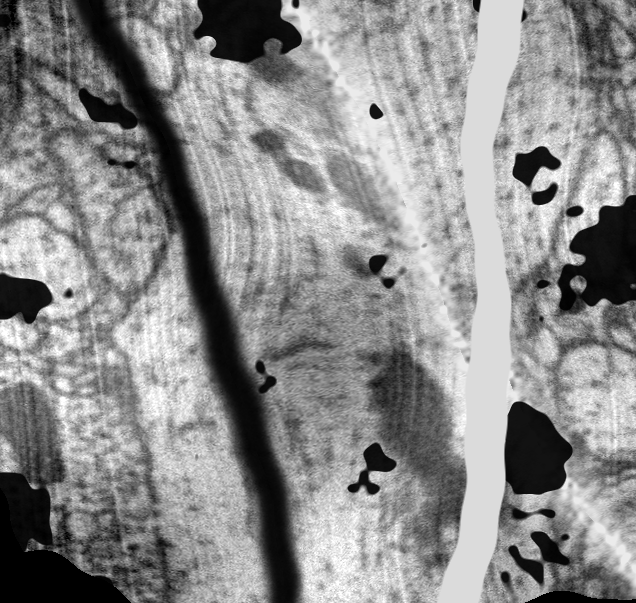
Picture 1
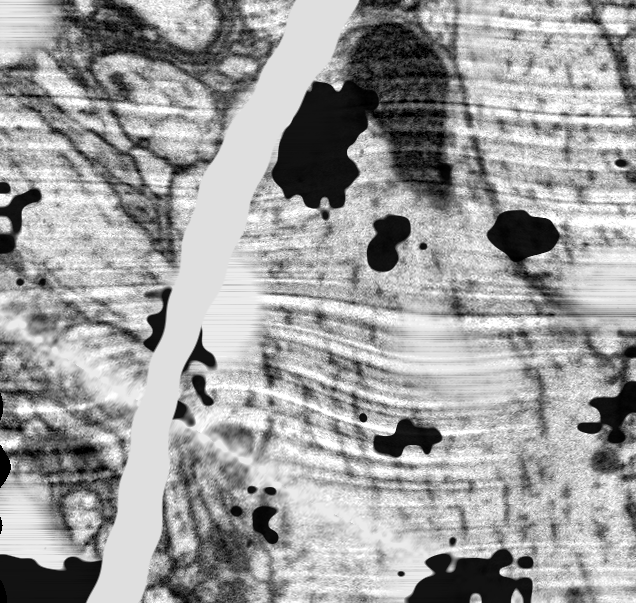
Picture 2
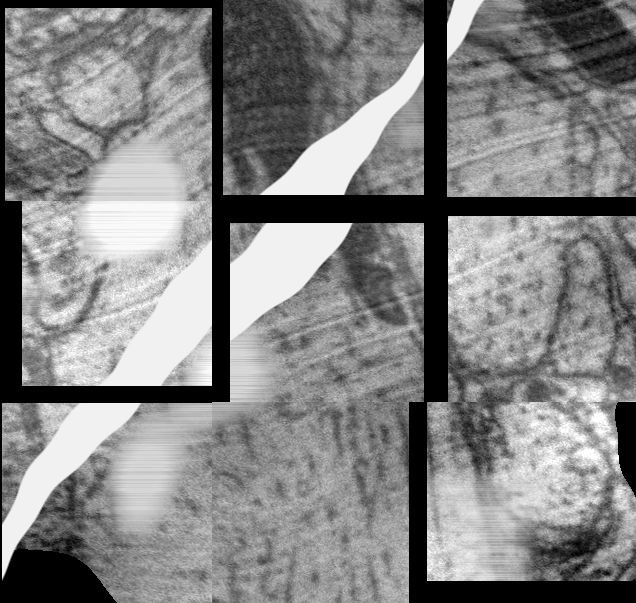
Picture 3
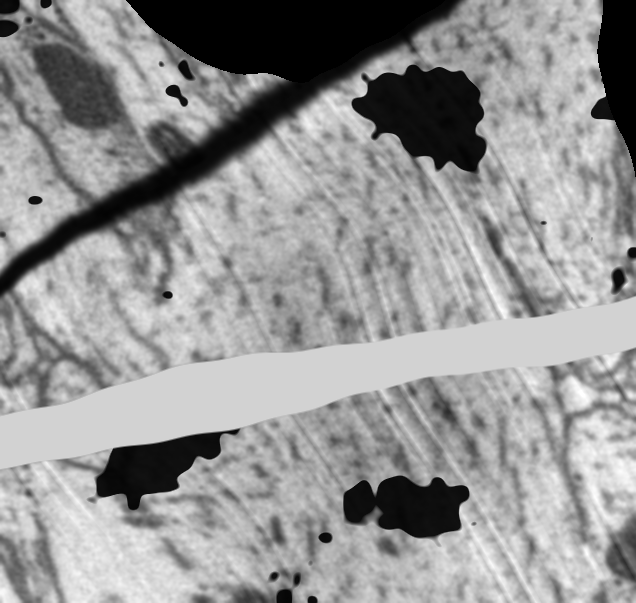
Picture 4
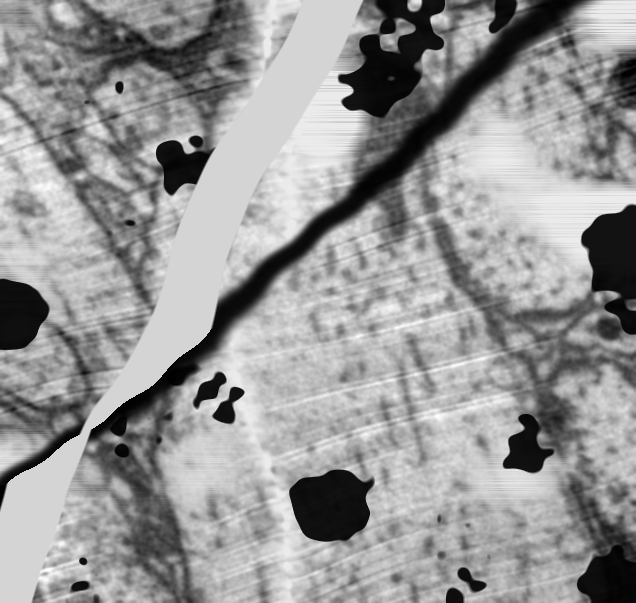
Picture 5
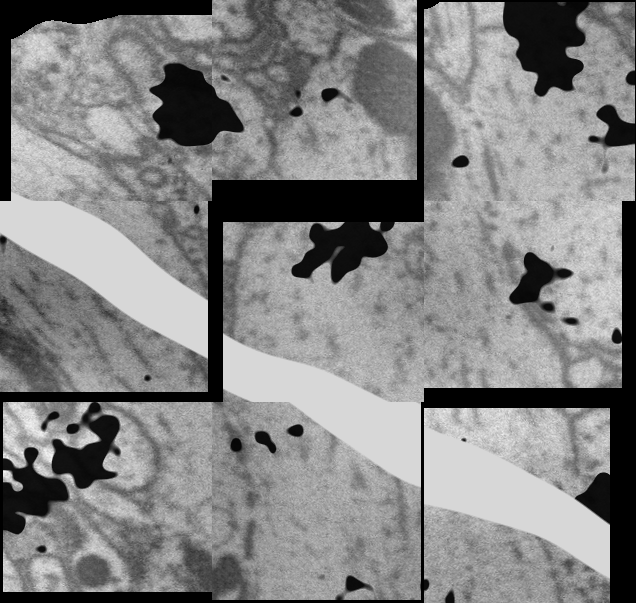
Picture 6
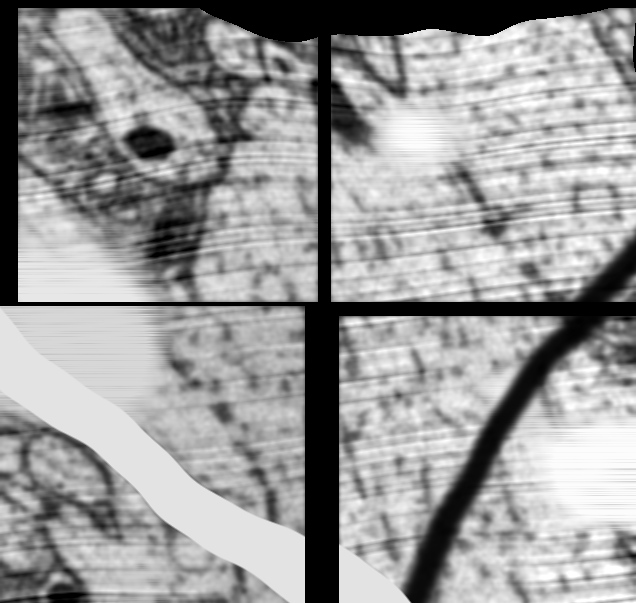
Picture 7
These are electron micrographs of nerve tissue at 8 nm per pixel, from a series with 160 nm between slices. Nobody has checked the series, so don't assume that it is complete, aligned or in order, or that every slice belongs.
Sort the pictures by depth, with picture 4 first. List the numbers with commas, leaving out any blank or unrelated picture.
4, 7, 6, 2, 5, 3, 1

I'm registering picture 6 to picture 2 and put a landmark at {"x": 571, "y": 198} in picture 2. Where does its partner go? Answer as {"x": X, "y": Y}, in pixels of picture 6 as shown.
{"x": 556, "y": 237}

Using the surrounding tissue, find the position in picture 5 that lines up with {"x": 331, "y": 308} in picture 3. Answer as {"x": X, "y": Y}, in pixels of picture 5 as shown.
{"x": 336, "y": 255}

